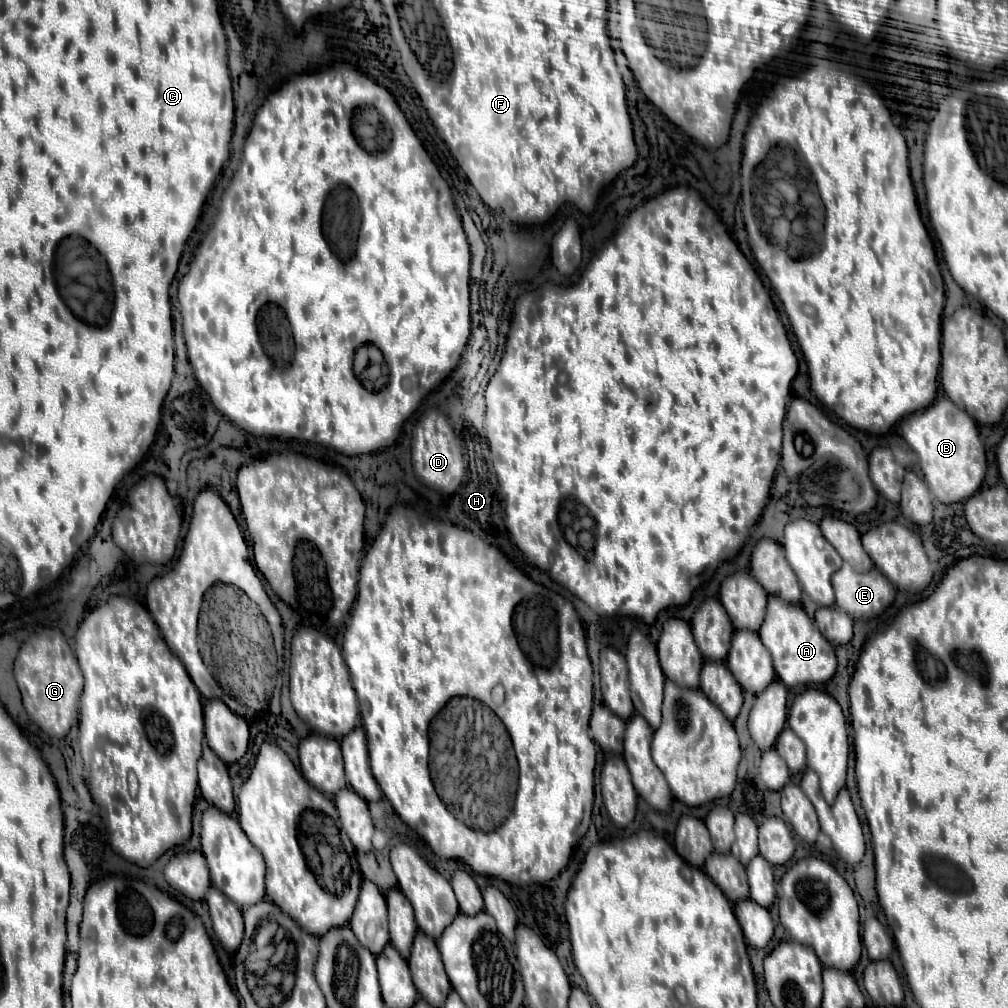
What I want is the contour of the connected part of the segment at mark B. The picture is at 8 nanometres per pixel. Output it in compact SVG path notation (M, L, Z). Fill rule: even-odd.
M938 394L932 406L906 416L900 424L900 432L908 446L918 454L924 480L940 502L954 504L966 500L982 486L986 476L986 452L980 440L978 424L948 396Z

